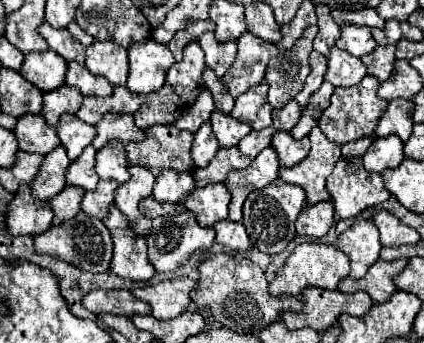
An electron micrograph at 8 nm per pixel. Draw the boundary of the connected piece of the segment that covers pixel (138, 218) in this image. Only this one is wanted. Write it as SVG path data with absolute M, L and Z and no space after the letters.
M138 165L128 167L128 171L130 171L130 179L118 187L114 203L128 217L130 227L134 229L136 235L148 235L152 221L140 213L138 203L144 197L152 195L152 185L156 177L150 171L146 171L146 167L138 167Z

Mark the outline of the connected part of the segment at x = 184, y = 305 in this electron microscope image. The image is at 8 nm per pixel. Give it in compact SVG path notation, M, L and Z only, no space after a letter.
M176 277L176 279L166 279L162 283L156 283L156 285L130 289L130 293L152 307L152 317L172 319L174 315L180 315L188 309L190 291L194 287L196 287L194 279Z

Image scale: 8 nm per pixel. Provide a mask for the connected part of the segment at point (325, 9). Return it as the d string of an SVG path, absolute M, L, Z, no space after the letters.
M316 5L316 15L318 15L320 31L318 31L316 39L314 39L314 51L322 53L322 55L328 55L328 49L340 37L340 25L334 23L328 5Z

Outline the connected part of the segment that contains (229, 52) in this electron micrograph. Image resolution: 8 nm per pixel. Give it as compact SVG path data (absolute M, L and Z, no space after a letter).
M202 33L198 37L198 43L202 47L202 51L206 53L206 65L218 75L222 77L234 63L236 59L236 43L234 41L226 41L226 43L218 43L214 33Z

